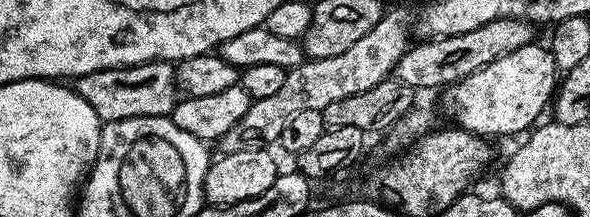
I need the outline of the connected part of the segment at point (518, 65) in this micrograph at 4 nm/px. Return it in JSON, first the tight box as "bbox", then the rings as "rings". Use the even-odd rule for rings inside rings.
{"bbox":[441,45,556,136],"rings":[[[538,45],[508,52],[508,56],[500,56],[500,60],[492,60],[492,64],[472,72],[472,76],[464,76],[464,80],[445,87],[441,91],[443,108],[461,129],[471,134],[491,136],[529,131],[545,110],[547,113],[556,94],[554,57],[545,45]]]}

